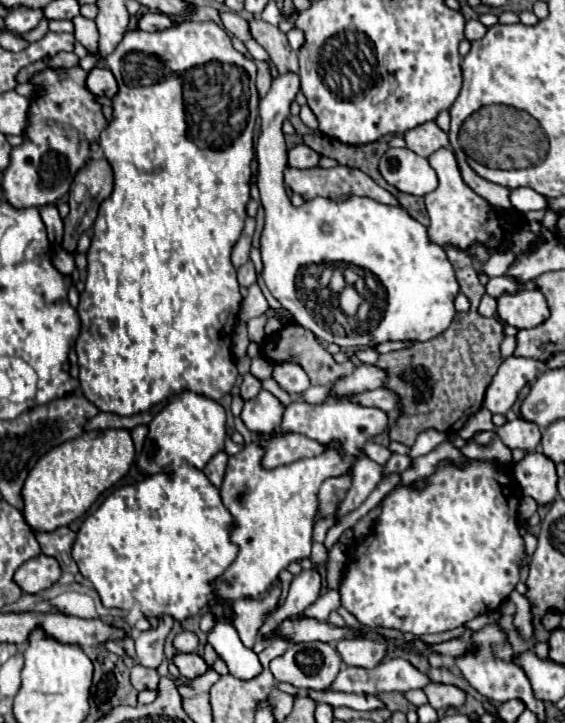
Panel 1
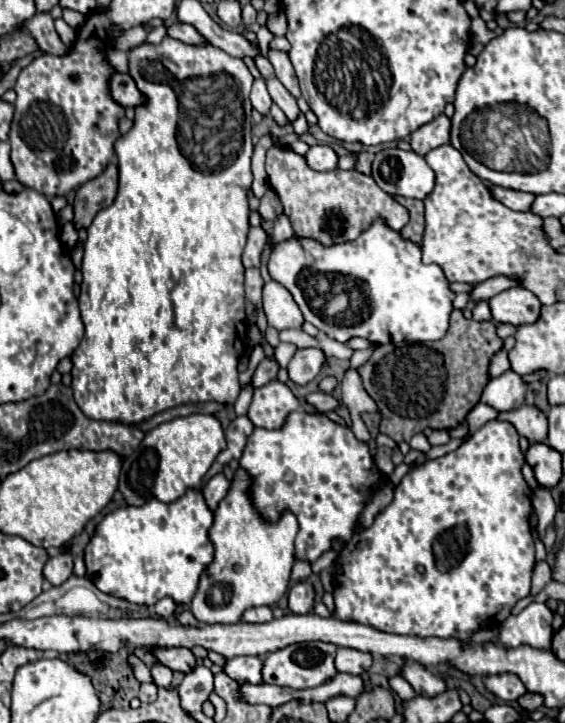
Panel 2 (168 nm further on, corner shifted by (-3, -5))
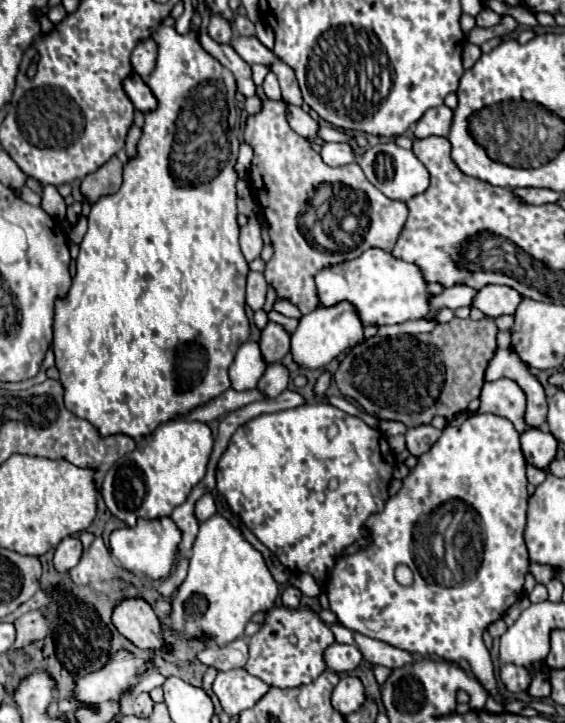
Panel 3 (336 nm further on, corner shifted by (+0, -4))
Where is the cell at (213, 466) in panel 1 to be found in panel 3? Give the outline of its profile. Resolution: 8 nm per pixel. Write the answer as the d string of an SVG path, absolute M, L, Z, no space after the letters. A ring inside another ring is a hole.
M204 494L204 496L196 502L196 506L194 506L194 516L196 516L196 520L202 524L204 520L208 520L208 518L214 516L214 514L216 514L216 502L214 502L212 494Z

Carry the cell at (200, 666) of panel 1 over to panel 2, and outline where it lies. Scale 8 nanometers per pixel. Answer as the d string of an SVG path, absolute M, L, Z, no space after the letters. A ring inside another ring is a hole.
M171 647L171 649L163 649L163 651L151 651L151 653L157 657L159 663L169 667L171 671L189 673L197 665L195 655L189 649L185 649L185 647Z

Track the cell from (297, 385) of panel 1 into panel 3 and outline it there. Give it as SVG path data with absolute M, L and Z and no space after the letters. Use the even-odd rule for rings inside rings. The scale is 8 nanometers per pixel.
M338 302L334 306L320 306L314 312L300 318L296 332L292 334L292 354L300 366L306 368L324 368L340 352L356 346L364 340L364 326L350 302Z

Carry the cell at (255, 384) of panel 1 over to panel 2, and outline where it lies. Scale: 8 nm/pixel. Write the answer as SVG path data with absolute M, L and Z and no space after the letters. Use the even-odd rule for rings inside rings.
M265 357L265 359L259 363L259 367L255 369L253 377L251 377L251 387L259 389L259 387L267 385L269 381L273 381L273 379L277 377L277 371L279 371L279 365L277 365L277 361L275 361L275 359L269 359L269 357Z

